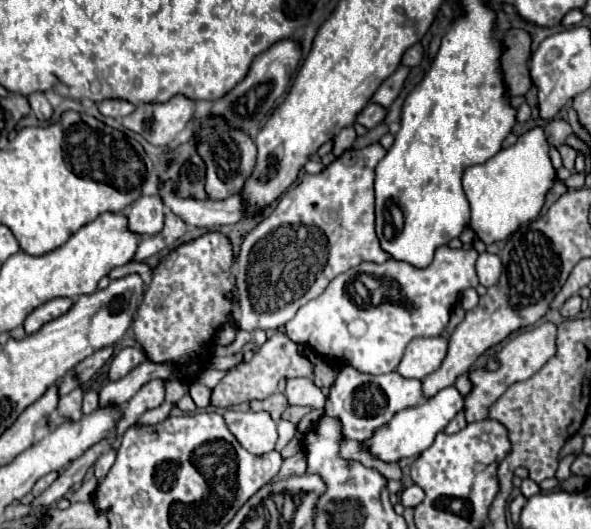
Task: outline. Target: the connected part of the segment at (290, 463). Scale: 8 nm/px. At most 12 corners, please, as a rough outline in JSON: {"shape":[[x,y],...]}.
{"shape":[[307,453],[287,457],[275,479],[307,471]]}

